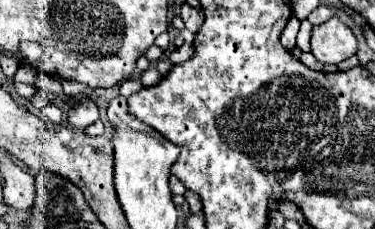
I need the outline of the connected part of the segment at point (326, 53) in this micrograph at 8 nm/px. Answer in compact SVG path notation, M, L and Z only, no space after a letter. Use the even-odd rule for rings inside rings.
M332 17L330 21L316 25L312 29L312 55L320 63L340 63L356 53L356 37L350 31L350 27L340 21L338 17Z

